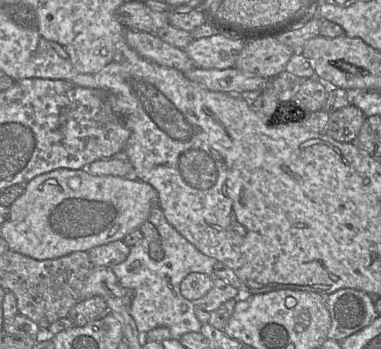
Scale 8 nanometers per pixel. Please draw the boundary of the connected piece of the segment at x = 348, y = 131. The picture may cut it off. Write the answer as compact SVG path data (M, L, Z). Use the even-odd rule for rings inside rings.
M349 104L329 113L325 134L336 141L352 143L357 138L365 118L358 107Z

